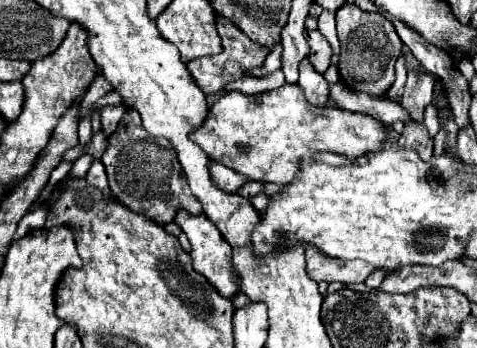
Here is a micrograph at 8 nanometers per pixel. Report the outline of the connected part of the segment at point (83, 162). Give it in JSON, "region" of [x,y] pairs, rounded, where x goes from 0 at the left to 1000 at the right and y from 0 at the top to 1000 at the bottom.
{"region":[[[170,445],[157,468],[153,468],[153,486],[149,486],[149,509],[178,509],[182,503],[182,486],[191,480],[191,463],[195,451],[191,445]]]}

